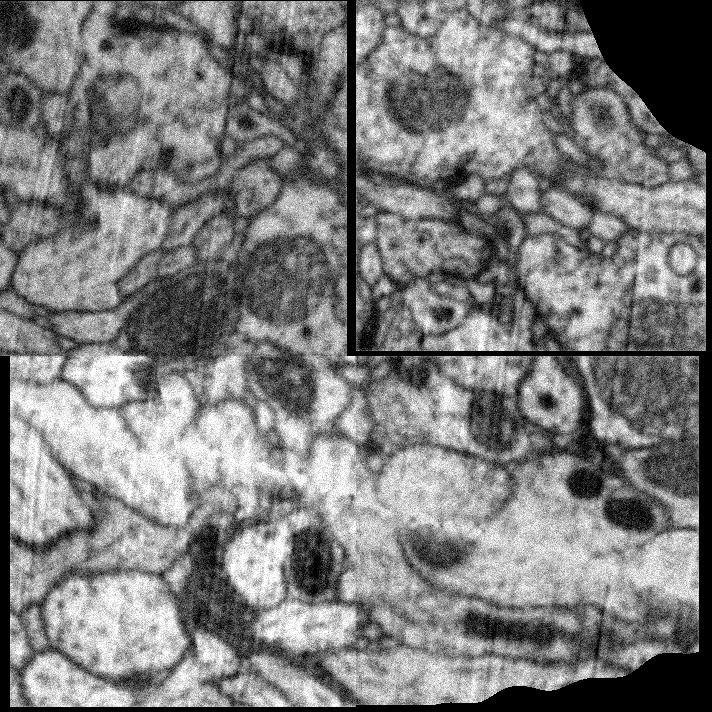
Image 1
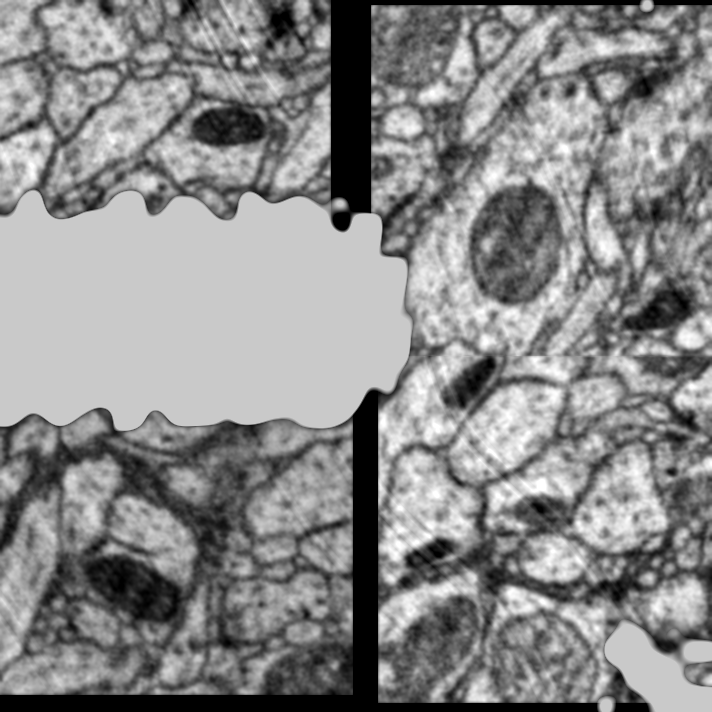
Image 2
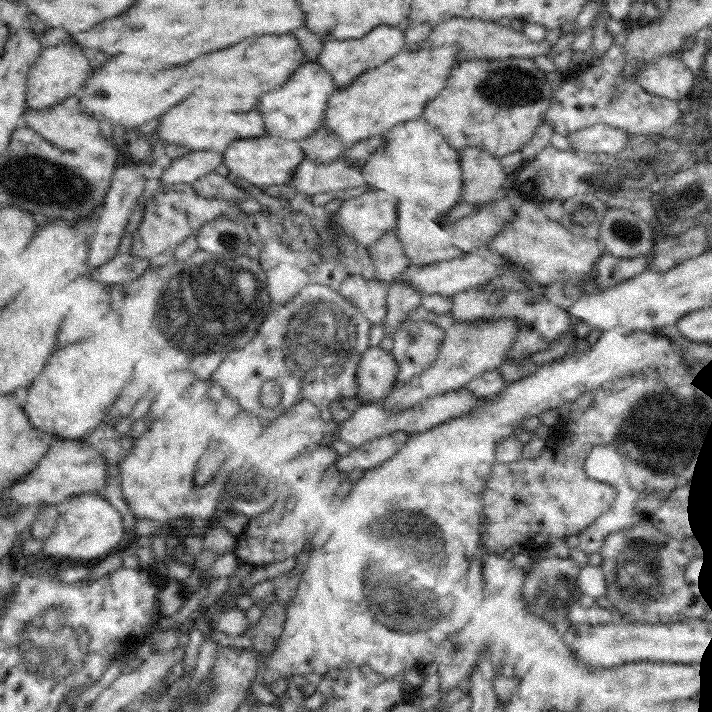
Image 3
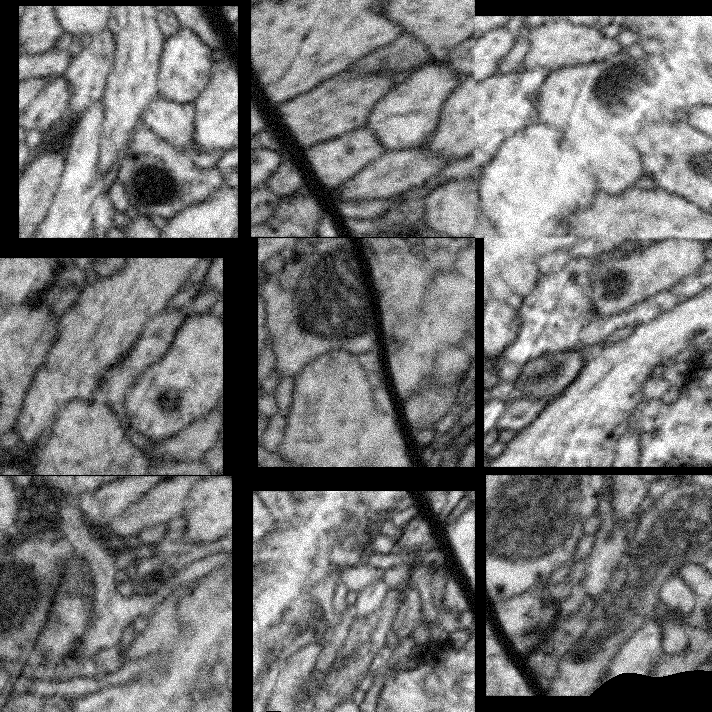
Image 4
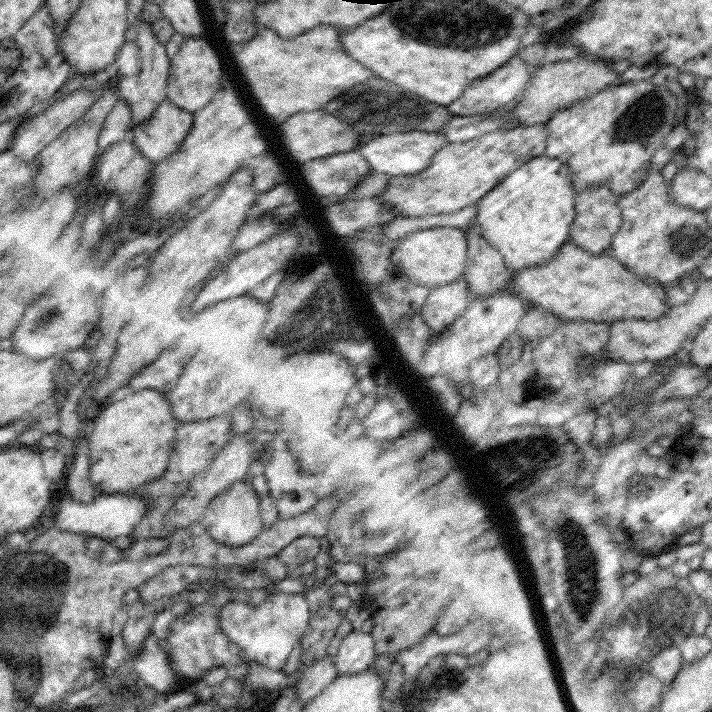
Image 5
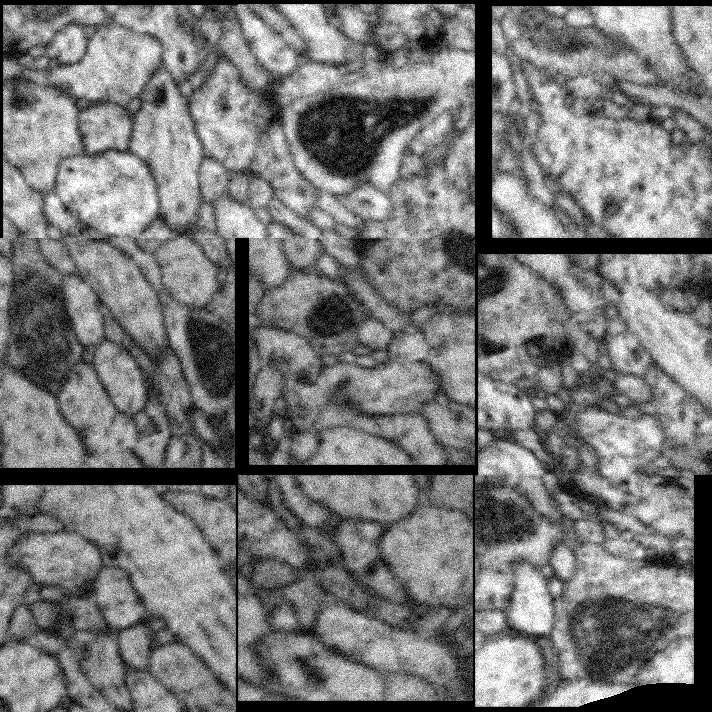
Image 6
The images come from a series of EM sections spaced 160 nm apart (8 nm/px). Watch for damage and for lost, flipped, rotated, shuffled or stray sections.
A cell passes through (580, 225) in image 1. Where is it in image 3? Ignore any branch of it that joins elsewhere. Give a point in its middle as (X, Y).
(127, 688)

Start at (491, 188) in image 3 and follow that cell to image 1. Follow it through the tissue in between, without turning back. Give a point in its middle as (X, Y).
(24, 224)

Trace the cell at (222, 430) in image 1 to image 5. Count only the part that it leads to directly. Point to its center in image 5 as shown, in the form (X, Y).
(253, 266)

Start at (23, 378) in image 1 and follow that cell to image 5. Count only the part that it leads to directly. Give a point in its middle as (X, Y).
(491, 92)

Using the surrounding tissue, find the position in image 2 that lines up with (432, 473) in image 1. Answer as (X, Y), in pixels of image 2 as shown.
(519, 441)

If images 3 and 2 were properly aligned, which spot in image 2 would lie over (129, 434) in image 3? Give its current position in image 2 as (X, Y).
(566, 454)

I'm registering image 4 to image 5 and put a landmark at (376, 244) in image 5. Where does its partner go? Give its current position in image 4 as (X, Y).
(371, 218)

